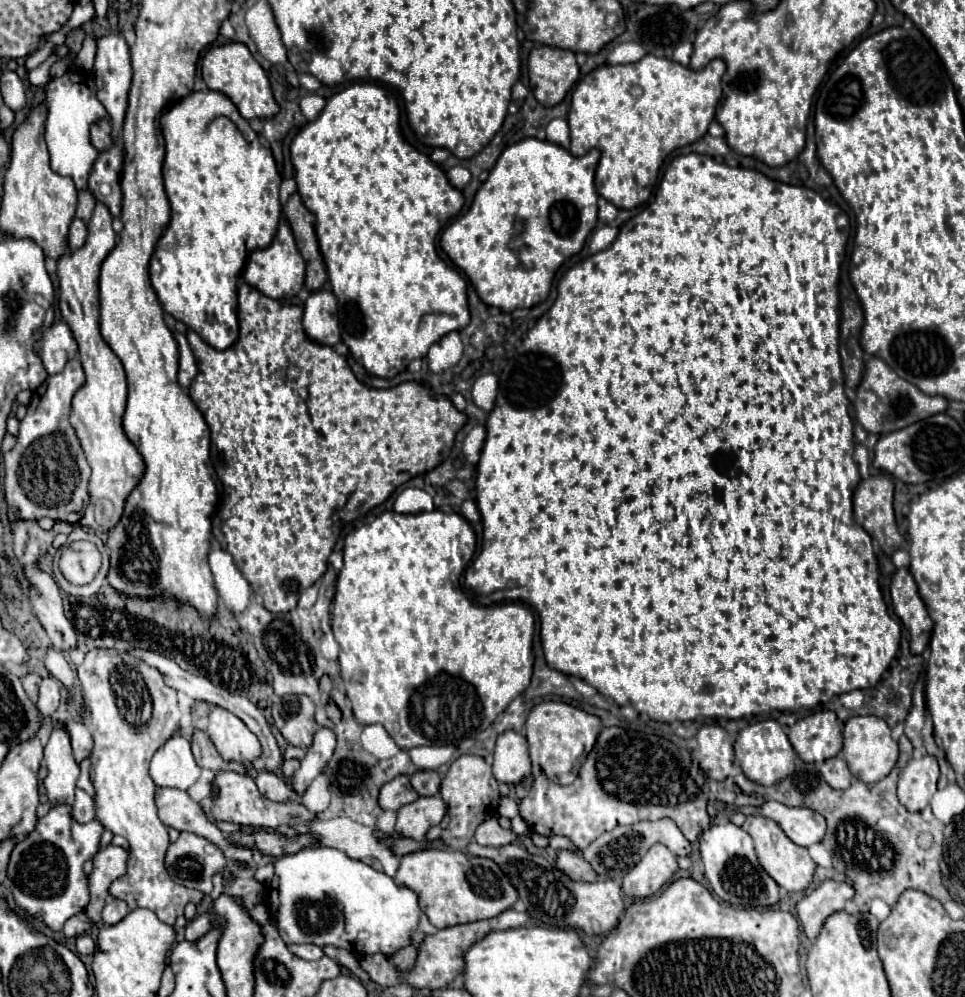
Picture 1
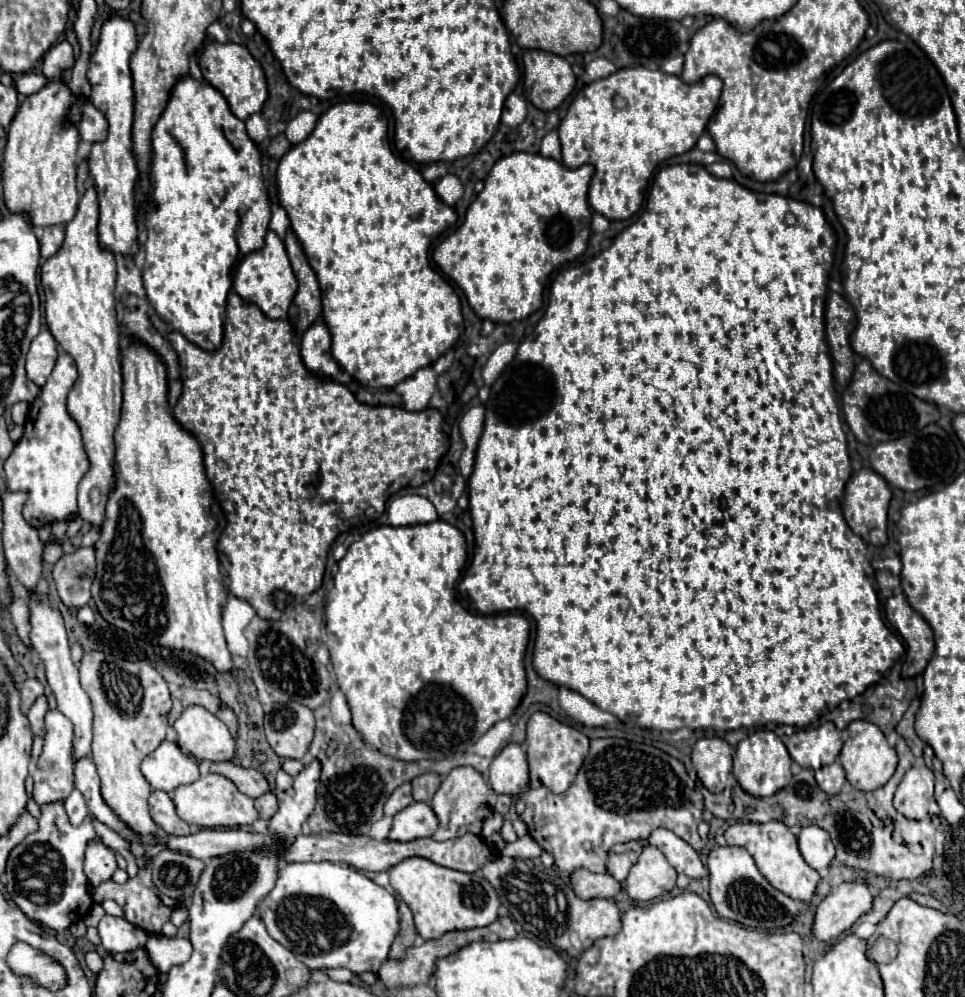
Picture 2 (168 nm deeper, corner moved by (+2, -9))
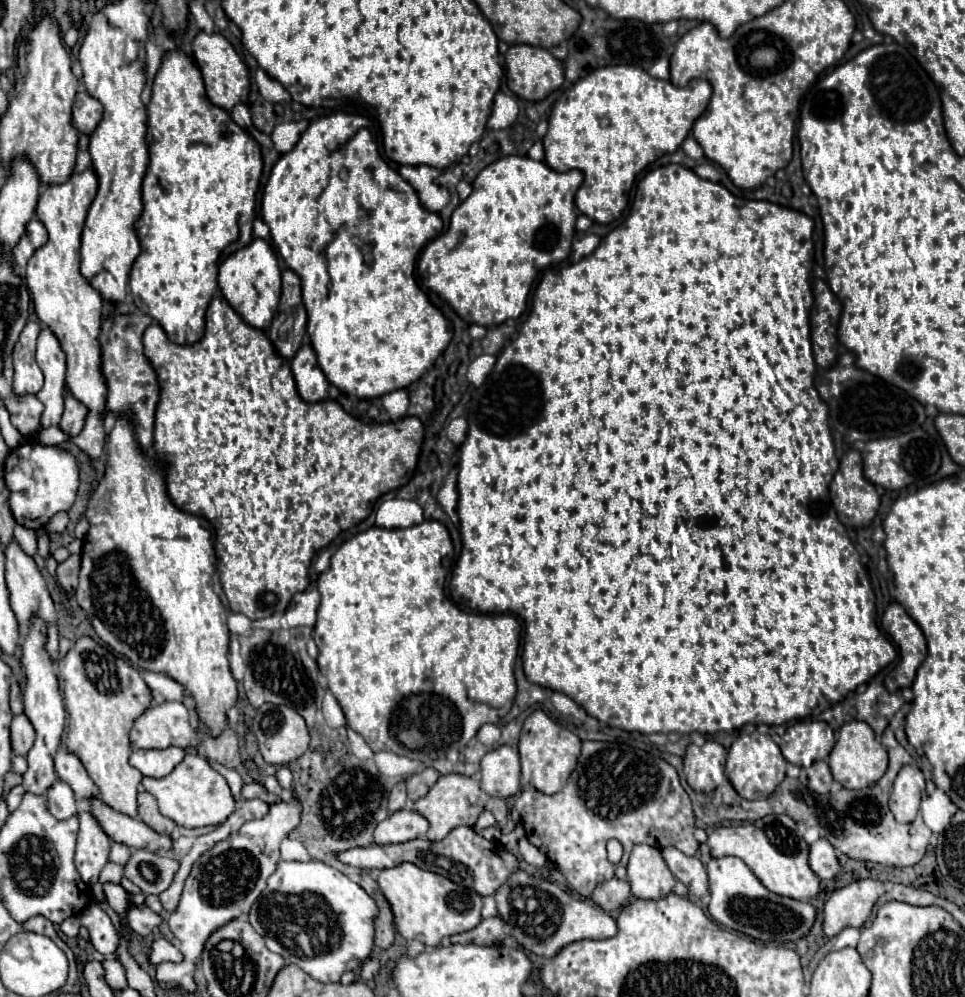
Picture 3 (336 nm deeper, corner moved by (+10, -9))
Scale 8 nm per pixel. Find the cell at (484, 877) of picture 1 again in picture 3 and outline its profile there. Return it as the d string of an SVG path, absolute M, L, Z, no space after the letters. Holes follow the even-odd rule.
M410 862L382 870L378 876L378 884L396 916L396 930L406 940L420 940L430 946L438 946L442 938L472 930L482 920L480 894L458 886L440 874L422 870Z

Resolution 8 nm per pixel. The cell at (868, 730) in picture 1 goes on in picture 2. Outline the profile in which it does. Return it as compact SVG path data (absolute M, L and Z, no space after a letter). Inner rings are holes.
M854 720L850 726L848 726L848 740L844 742L844 748L840 752L840 764L846 772L846 780L856 788L856 790L862 790L862 792L868 792L868 790L876 790L880 786L884 786L894 770L896 770L896 764L898 764L898 756L896 756L896 750L886 742L882 730L872 724L872 722L866 722L866 720Z

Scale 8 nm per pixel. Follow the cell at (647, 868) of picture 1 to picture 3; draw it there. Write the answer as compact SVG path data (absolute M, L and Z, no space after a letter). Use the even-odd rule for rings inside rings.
M636 844L628 862L628 882L632 886L632 896L658 900L672 892L676 878L668 870L658 848Z

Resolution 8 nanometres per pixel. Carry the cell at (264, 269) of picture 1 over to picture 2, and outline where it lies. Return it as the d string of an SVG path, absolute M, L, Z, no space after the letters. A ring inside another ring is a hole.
M274 232L266 234L266 244L262 250L250 252L242 258L242 262L234 270L232 286L240 298L246 298L246 302L254 302L268 318L274 318L274 320L286 318L288 308L298 290L298 282L292 272L284 242Z

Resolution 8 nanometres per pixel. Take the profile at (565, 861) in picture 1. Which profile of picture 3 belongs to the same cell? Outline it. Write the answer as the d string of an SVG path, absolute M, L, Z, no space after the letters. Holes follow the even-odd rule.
M610 878L606 882L600 882L594 888L594 892L590 894L590 900L602 906L606 912L612 912L618 906L622 906L628 900L628 896L630 896L630 884L626 880Z

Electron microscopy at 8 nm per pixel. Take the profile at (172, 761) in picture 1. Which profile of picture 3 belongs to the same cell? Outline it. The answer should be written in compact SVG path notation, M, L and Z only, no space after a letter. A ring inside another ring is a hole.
M166 748L166 750L134 750L130 756L130 764L148 778L164 778L168 776L182 760L182 748Z

